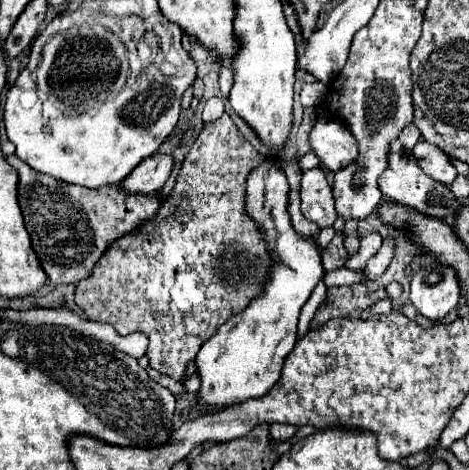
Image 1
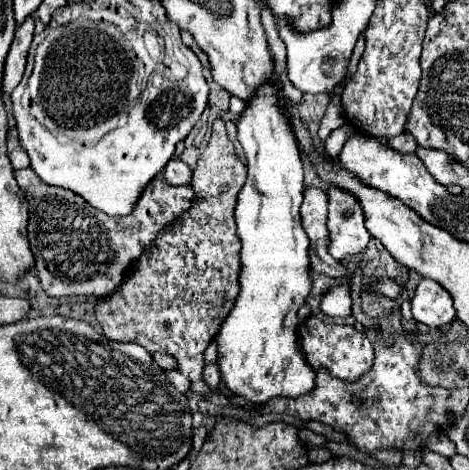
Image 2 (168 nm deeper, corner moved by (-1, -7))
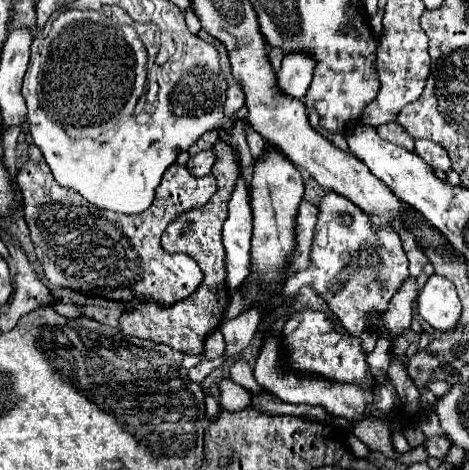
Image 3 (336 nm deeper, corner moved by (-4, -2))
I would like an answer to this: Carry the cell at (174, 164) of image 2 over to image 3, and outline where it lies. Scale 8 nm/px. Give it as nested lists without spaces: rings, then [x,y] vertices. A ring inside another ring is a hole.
[[[208,149],[208,151],[200,151],[196,157],[192,157],[188,161],[188,171],[196,177],[204,177],[210,173],[212,165],[216,161],[216,155],[214,155],[214,149]]]

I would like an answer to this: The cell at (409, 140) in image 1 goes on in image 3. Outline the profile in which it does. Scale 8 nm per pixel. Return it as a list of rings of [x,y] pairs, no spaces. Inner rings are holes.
[[[396,121],[378,127],[378,135],[380,135],[382,139],[386,139],[386,141],[392,141],[392,143],[396,143],[396,145],[402,145],[402,147],[408,149],[408,151],[414,151],[414,139],[412,139],[412,137],[400,127],[400,123],[396,123]]]

